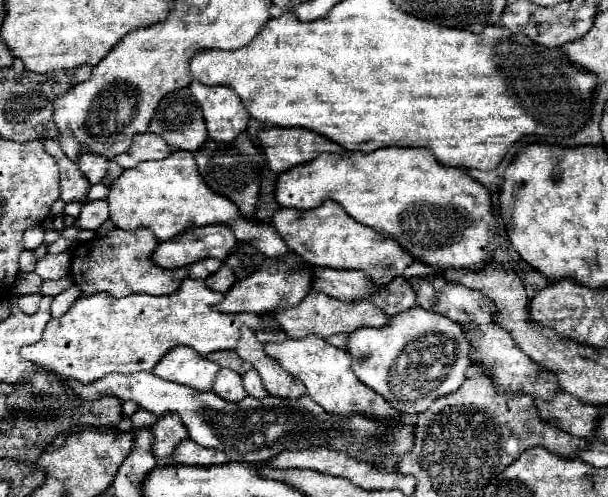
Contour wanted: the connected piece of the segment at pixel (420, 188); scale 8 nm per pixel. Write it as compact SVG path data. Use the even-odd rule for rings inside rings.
M389 147L389 149L377 149L377 151L371 151L371 153L363 153L363 151L349 151L349 153L321 153L321 157L309 161L309 163L301 163L285 173L279 175L277 183L275 183L275 201L281 205L281 207L287 207L287 209L315 209L317 205L321 205L323 201L331 199L331 201L337 201L355 221L367 225L367 227L373 227L377 229L379 233L385 233L389 235L391 239L395 239L397 243L401 243L401 247L411 253L411 257L415 257L417 261L423 261L431 267L439 267L439 271L443 269L449 269L449 267L455 267L455 269L477 269L481 267L485 261L493 261L491 257L491 251L497 247L497 217L493 215L491 211L491 197L489 197L489 191L477 183L475 179L471 179L467 175L465 169L457 169L457 167L443 167L443 165L437 165L437 159L431 155L431 153L425 153L425 149L405 149L405 147Z

